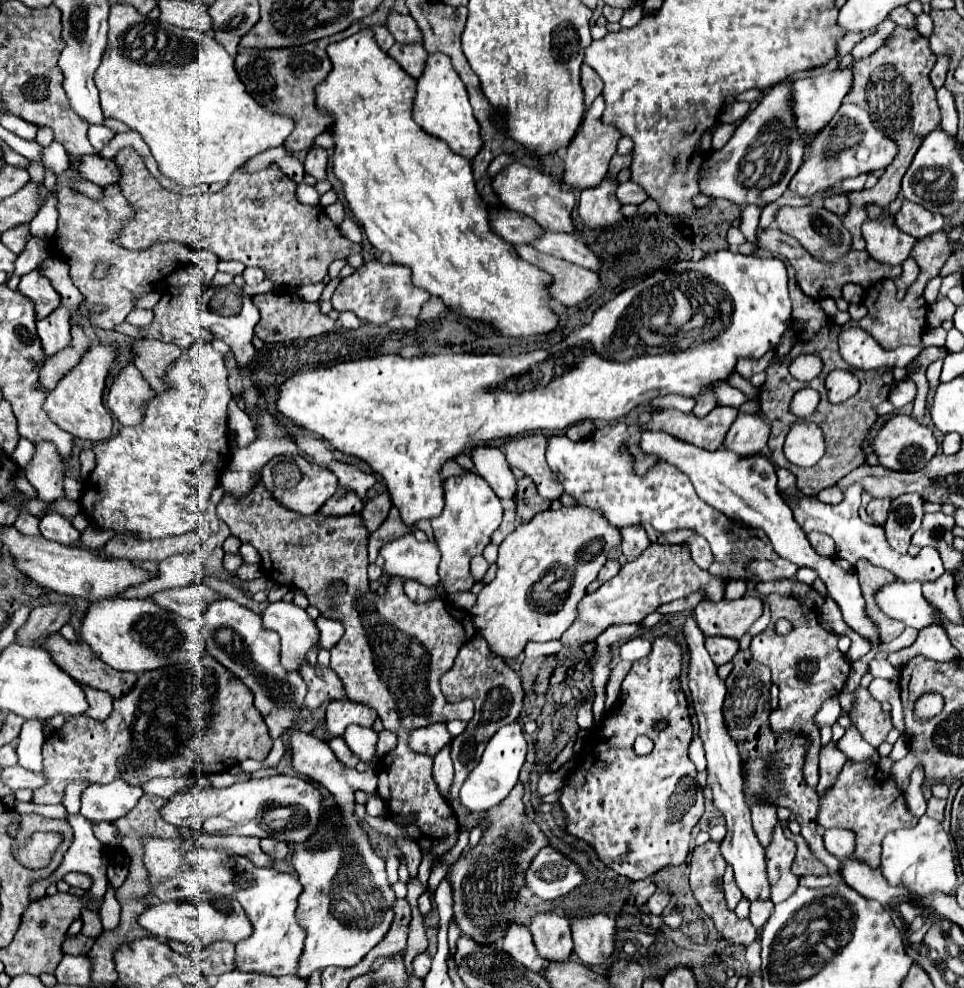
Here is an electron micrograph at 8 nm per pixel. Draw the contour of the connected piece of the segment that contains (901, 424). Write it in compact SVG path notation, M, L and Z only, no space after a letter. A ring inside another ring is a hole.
M904 414L890 416L870 440L872 454L878 456L878 462L888 470L902 470L900 454L902 450L910 450L910 472L916 472L928 464L928 460L936 454L938 442L932 436L932 430L922 426Z

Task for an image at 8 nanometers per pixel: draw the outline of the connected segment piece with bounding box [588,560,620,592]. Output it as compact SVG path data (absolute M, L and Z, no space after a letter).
M608 560L606 562L606 566L600 570L600 574L598 574L598 578L588 586L588 592L594 592L594 590L598 590L606 580L610 580L610 578L614 578L616 574L618 574L618 570L620 570L620 562L618 560Z

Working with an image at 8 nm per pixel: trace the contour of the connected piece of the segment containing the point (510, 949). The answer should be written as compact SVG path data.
M518 922L510 924L510 928L504 936L502 950L506 950L506 954L510 954L518 964L526 966L532 972L540 972L548 962L548 960L544 960L536 954L536 948L534 948L534 942L530 938L528 926L518 924Z

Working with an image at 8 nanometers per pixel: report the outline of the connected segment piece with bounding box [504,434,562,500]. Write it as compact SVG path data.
M544 434L520 436L504 444L504 454L512 468L520 468L526 476L534 480L542 498L556 500L562 496L562 484L546 464L546 458L544 458L546 444L548 440Z

